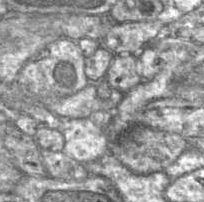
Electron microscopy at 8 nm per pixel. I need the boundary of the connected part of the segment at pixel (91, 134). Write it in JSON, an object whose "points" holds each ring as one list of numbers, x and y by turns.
{"points":[[60,118,58,130,64,136,63,152,80,163,95,161,109,153,105,128,93,118]]}

